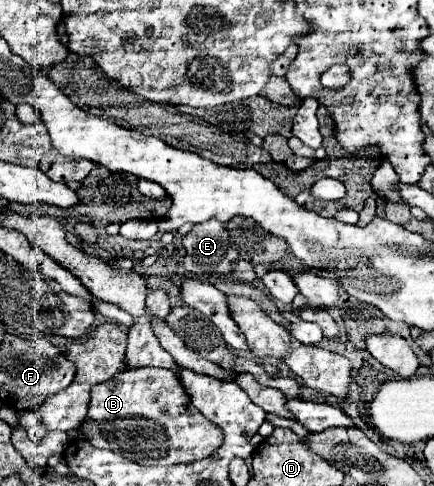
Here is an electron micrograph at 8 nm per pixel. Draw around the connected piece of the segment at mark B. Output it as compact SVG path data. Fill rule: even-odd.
M133 368L115 374L103 384L93 386L89 416L83 422L83 432L89 434L89 442L95 448L113 450L141 466L159 466L159 464L187 464L209 458L223 444L223 430L209 422L195 406L181 386L177 374L165 368Z

